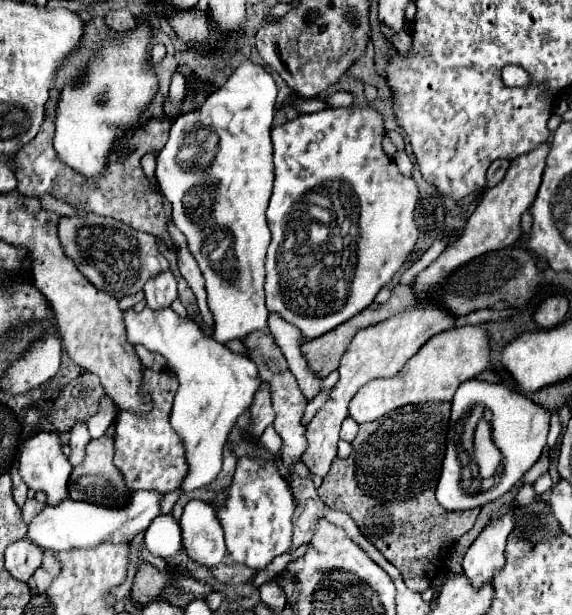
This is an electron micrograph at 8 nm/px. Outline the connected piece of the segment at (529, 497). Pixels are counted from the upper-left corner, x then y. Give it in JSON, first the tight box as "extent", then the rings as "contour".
{"extent":[514,485,536,507],"contour":[[[522,485],[522,489],[520,489],[520,491],[518,491],[518,495],[514,497],[514,503],[518,503],[518,505],[526,507],[526,505],[530,505],[534,499],[536,499],[534,485]]]}

